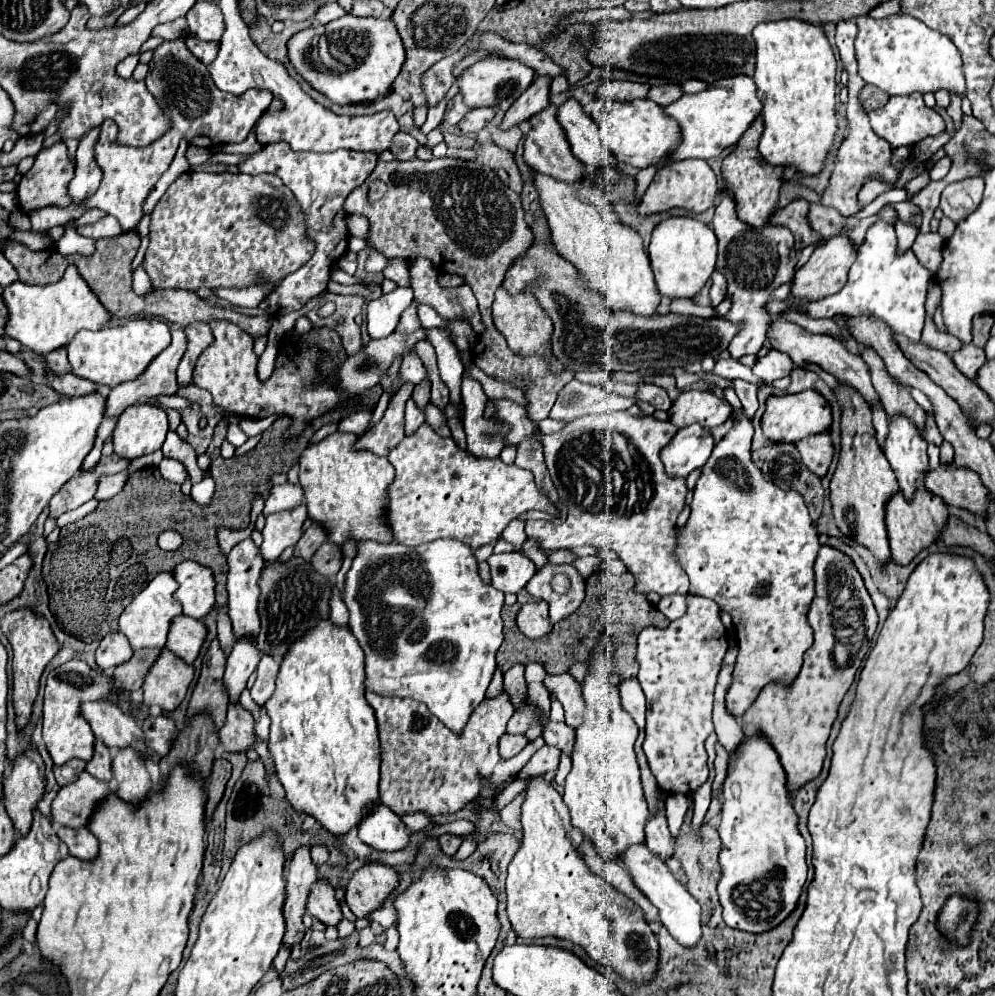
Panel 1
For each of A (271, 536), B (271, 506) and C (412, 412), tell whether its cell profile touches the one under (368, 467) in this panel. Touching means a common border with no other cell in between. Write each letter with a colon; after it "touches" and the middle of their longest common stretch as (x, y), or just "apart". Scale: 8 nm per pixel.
A: touches (307, 509)
B: touches (304, 491)
C: apart

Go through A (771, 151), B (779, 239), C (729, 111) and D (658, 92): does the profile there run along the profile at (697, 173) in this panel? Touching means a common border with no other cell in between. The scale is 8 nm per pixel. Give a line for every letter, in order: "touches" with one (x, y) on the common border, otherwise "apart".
A: apart
B: touches (717, 195)
C: touches (687, 158)
D: apart

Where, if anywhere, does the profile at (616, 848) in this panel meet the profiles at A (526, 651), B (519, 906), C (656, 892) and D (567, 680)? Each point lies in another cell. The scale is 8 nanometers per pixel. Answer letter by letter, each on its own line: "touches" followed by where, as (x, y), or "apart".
A: touches (610, 652)
B: touches (570, 817)
C: touches (627, 848)
D: touches (584, 707)

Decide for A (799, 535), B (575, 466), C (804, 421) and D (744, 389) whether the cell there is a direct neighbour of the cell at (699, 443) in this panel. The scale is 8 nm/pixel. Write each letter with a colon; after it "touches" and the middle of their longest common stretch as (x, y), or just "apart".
A: touches (708, 456)
B: touches (664, 464)
C: apart
D: apart

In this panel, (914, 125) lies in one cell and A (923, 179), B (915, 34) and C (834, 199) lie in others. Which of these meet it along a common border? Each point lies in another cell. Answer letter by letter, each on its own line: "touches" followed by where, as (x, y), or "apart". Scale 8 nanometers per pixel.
A: apart
B: touches (908, 93)
C: touches (876, 133)

